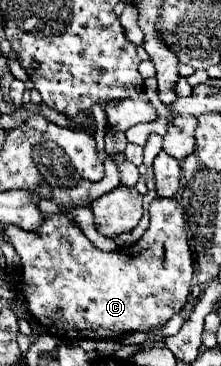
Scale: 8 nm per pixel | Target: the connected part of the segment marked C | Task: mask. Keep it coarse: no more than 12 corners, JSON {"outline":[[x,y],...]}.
{"outline":[[176,198],[128,250],[64,214],[18,230],[21,292],[58,338],[118,338],[188,302]]}

